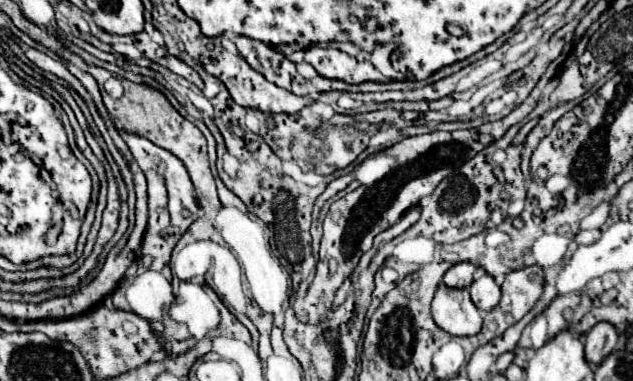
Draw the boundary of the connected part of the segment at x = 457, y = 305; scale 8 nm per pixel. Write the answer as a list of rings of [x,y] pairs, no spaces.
[[[439,285],[431,303],[433,321],[455,337],[469,337],[481,331],[481,311],[473,305],[467,289],[449,289]]]

